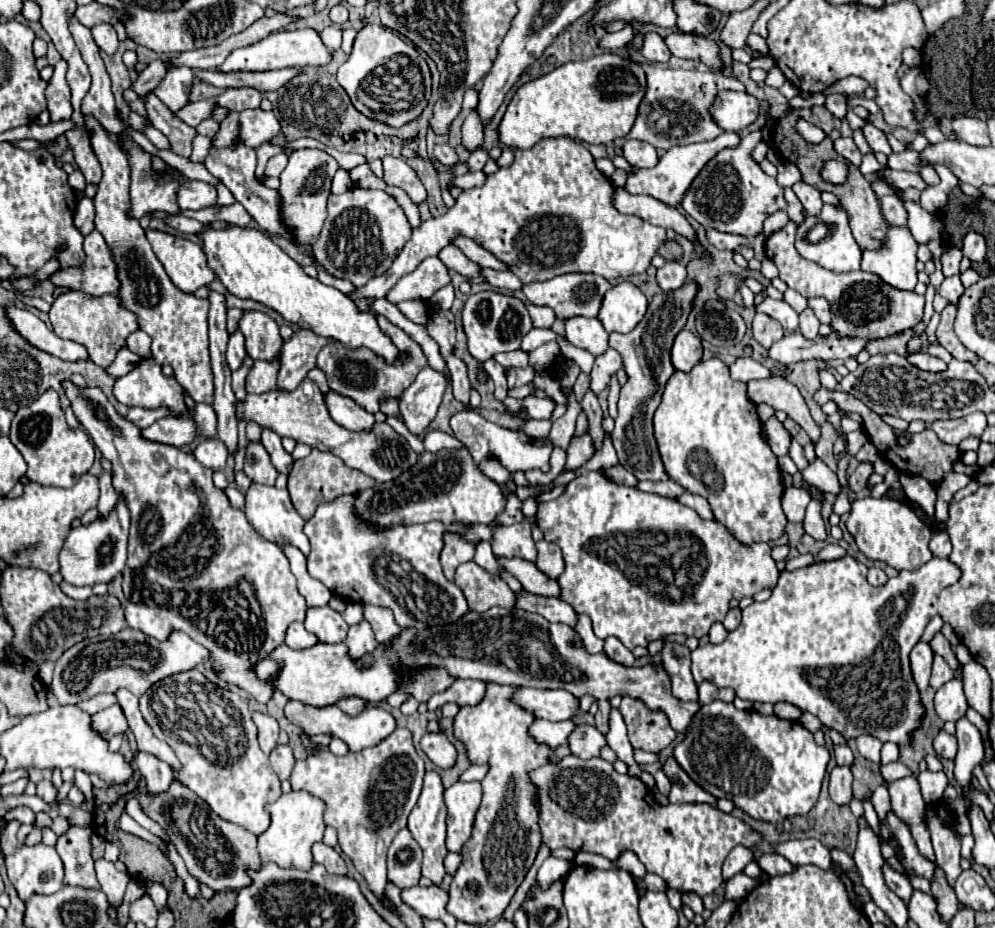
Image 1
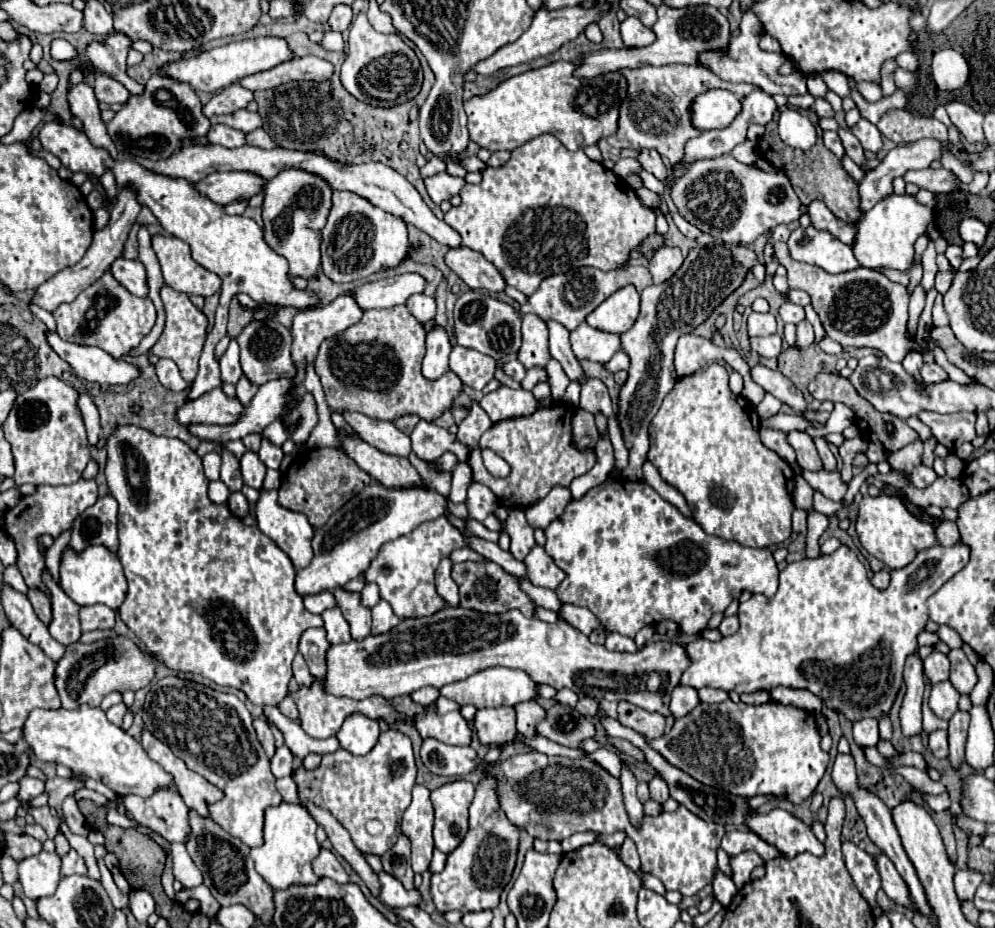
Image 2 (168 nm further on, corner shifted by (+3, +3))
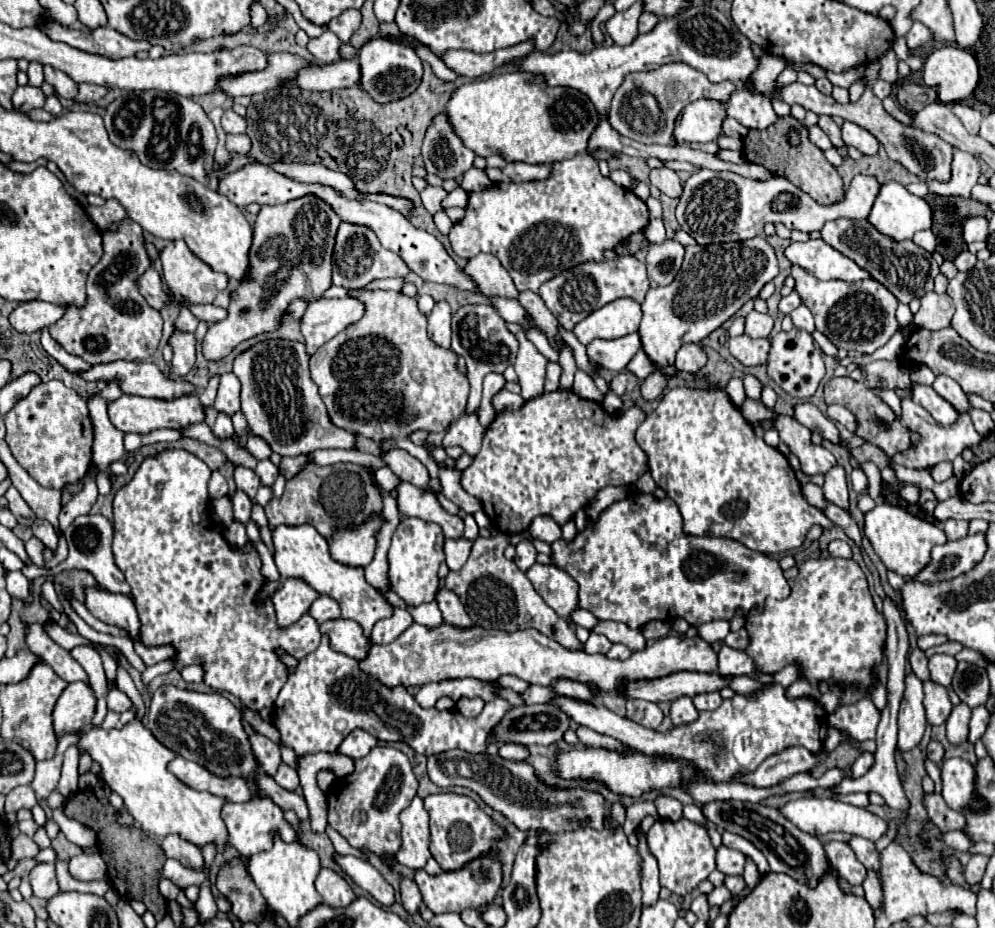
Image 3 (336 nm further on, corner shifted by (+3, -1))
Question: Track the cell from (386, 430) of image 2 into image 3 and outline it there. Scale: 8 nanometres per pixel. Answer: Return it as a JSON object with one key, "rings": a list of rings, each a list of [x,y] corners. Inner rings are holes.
{"rings":[[[390,447],[388,451],[380,451],[380,459],[400,477],[410,481],[416,487],[424,487],[428,489],[428,469],[422,465],[422,461],[418,461],[416,457],[412,457],[408,451],[398,449],[398,447]]]}

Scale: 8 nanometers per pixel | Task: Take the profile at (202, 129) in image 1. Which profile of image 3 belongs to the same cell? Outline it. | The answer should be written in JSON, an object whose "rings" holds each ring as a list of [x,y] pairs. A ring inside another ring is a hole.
{"rings":[[[232,109],[224,111],[222,115],[222,127],[226,133],[232,133],[232,135],[240,135],[240,133],[246,133],[246,119],[236,115]]]}

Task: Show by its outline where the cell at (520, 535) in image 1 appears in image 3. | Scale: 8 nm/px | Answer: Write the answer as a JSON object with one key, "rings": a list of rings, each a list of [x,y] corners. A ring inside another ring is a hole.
{"rings":[[[522,541],[516,545],[516,557],[514,563],[518,565],[518,569],[528,571],[534,563],[536,563],[536,549],[530,541]]]}

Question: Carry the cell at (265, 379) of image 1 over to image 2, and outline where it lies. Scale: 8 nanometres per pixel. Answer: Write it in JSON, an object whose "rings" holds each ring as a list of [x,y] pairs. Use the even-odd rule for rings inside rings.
{"rings":[[[242,377],[242,379],[238,381],[238,385],[236,385],[236,397],[240,399],[242,405],[248,405],[248,403],[252,401],[252,397],[256,395],[256,391],[258,391],[258,387],[252,385],[246,377]]]}

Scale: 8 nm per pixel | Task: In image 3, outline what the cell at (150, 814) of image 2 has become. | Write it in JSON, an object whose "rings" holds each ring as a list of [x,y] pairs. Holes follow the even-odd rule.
{"rings":[[[166,835],[164,843],[162,843],[162,849],[164,849],[166,857],[178,859],[186,867],[202,867],[204,865],[200,847],[182,839],[180,835]]]}

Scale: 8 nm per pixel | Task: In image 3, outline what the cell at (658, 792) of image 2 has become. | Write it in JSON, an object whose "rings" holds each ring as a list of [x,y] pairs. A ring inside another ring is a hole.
{"rings":[[[658,795],[654,799],[654,805],[658,809],[658,815],[662,819],[670,819],[670,821],[676,821],[682,817],[682,803],[674,797],[668,797],[668,795]]]}

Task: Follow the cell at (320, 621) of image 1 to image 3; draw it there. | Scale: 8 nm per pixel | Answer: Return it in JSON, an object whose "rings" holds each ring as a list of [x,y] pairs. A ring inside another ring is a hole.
{"rings":[[[332,619],[328,623],[322,623],[320,631],[330,637],[330,647],[332,649],[336,649],[336,651],[340,651],[348,657],[364,659],[364,655],[368,653],[370,639],[366,639],[362,635],[362,627],[356,621]]]}

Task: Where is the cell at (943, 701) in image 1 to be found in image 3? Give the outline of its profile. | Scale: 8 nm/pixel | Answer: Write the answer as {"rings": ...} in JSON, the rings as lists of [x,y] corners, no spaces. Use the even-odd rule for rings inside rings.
{"rings":[[[926,681],[924,683],[924,707],[926,707],[926,717],[928,717],[928,725],[944,725],[950,711],[952,711],[952,703],[948,697],[948,689]]]}

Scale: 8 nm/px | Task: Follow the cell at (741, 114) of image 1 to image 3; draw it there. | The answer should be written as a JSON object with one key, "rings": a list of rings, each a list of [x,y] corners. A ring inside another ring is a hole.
{"rings":[[[698,99],[684,107],[682,117],[676,119],[678,143],[708,143],[722,135],[722,123],[726,119],[726,107],[716,99]]]}

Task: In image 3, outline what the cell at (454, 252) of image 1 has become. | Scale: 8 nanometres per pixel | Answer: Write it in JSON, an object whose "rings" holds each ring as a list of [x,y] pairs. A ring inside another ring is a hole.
{"rings":[[[478,253],[468,261],[464,273],[476,285],[476,289],[488,297],[516,297],[518,291],[508,275],[508,271],[500,265],[494,255]]]}

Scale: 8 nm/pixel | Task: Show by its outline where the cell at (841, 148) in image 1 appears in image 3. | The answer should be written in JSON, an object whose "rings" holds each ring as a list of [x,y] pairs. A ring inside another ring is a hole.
{"rings":[[[808,127],[808,131],[810,131],[810,135],[808,135],[808,137],[810,137],[810,141],[812,141],[816,147],[820,147],[822,151],[832,147],[832,143],[830,143],[828,135],[826,135],[820,127]]]}

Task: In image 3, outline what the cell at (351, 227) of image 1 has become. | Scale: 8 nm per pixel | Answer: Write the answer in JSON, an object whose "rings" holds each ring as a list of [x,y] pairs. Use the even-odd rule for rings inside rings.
{"rings":[[[342,221],[338,227],[336,243],[334,243],[334,265],[332,265],[332,283],[342,287],[364,287],[374,279],[384,277],[404,277],[408,275],[408,265],[400,259],[400,255],[384,249],[370,227],[354,225]]]}

